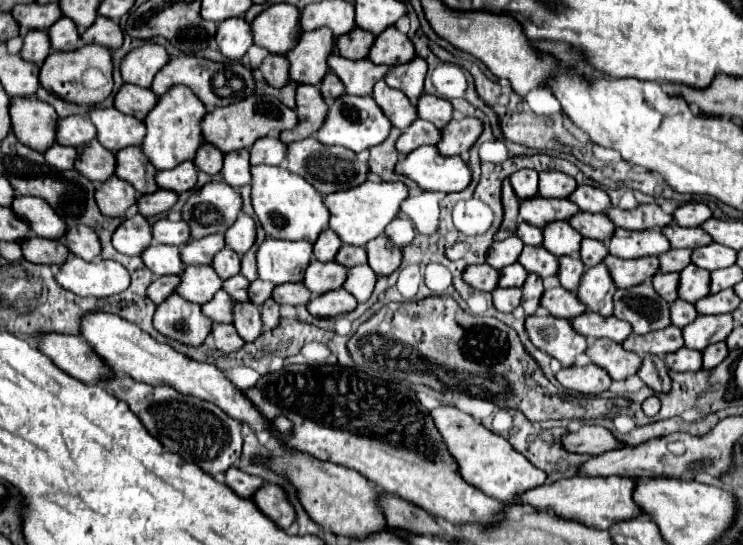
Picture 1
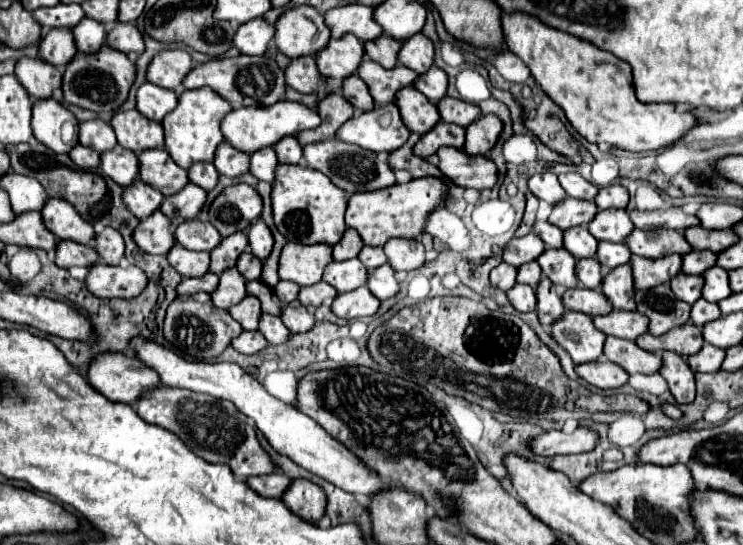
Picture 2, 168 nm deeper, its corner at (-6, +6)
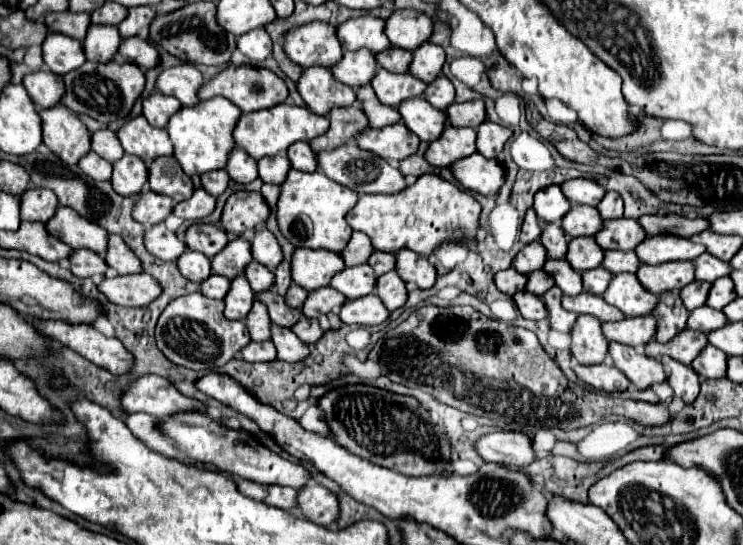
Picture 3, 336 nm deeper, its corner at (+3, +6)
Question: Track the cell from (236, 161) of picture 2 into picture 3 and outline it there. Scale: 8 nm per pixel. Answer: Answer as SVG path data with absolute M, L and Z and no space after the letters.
M233 148L233 154L229 154L229 162L225 164L225 172L233 182L251 182L257 178L257 160L253 160L247 152Z

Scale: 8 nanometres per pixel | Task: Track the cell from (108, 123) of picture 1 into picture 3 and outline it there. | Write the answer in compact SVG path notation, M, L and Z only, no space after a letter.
M143 116L127 120L119 130L117 138L127 154L143 158L145 164L153 162L157 156L171 156L173 146L163 128L151 126Z

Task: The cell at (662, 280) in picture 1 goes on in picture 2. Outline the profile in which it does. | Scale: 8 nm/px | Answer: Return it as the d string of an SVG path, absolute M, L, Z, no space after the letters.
M678 274L678 278L672 278L670 282L670 288L674 290L674 294L680 300L690 302L690 304L702 298L702 286L704 286L702 276L688 276L688 274Z

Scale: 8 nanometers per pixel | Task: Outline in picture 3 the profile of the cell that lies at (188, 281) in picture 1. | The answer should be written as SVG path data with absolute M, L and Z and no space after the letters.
M239 274L237 278L231 280L229 294L225 294L223 302L225 302L225 310L223 310L225 318L241 320L247 316L247 312L251 310L251 304L253 304L253 290L243 274Z

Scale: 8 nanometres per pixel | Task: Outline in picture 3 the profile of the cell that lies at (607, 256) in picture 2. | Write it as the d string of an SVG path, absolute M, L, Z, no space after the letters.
M605 250L601 266L603 266L605 270L609 270L611 274L619 274L619 272L637 272L639 258L635 256L633 250L631 250L631 252L623 252L623 250Z

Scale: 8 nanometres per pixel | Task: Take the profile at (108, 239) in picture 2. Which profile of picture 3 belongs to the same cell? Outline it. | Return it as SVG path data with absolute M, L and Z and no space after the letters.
M109 234L109 246L107 246L107 252L105 252L105 262L107 262L107 266L117 270L119 274L141 272L141 262L127 248L123 238L117 236L117 234Z

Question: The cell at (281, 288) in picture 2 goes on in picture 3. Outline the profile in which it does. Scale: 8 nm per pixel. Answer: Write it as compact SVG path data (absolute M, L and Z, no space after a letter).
M297 284L289 286L289 290L287 290L287 294L285 294L285 300L287 300L289 306L293 306L293 308L301 306L305 298L307 298L307 290L303 290L303 288L297 286Z

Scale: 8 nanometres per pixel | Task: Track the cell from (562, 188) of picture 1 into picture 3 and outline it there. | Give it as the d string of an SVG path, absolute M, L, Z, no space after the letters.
M575 178L561 184L561 192L569 198L573 204L589 204L597 206L599 200L605 196L605 188L589 178Z

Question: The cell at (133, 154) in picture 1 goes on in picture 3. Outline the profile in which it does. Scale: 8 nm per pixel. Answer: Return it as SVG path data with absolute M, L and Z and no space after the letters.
M173 156L155 158L149 164L149 188L173 198L173 202L183 202L193 194L191 178L183 174Z

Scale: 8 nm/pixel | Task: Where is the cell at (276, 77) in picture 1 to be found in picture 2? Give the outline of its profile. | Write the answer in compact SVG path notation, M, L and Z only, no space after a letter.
M306 56L290 62L290 66L286 68L286 82L302 94L312 94L318 92L318 86L322 82L326 82L326 76L318 72L314 56Z

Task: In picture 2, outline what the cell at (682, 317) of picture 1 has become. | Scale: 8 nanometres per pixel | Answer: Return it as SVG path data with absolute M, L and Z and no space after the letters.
M700 298L698 302L692 304L692 322L696 326L704 326L712 320L718 320L722 314L720 314L720 308L714 306L712 302L706 302L704 298Z

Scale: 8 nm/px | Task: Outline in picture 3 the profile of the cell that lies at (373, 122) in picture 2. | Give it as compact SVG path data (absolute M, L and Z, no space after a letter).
M401 122L383 128L361 130L355 142L363 150L371 150L381 158L393 158L393 160L403 160L411 156L419 146L419 138L411 130L407 130L407 126Z

